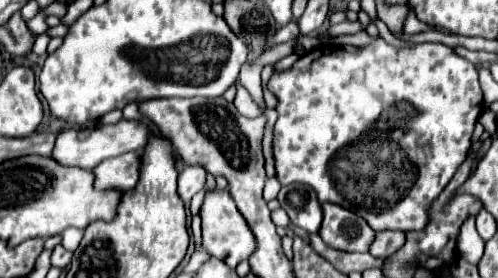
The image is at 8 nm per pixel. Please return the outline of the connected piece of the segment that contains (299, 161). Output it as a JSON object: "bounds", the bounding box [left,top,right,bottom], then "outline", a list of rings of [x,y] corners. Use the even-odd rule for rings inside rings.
{"bounds":[266,36,482,230],"outline":[[[382,36],[374,38],[370,44],[354,46],[354,50],[344,48],[314,48],[300,56],[292,68],[284,72],[274,72],[266,84],[266,88],[276,96],[276,112],[278,120],[274,124],[274,160],[276,160],[276,176],[280,184],[308,184],[316,190],[320,202],[332,202],[342,208],[350,208],[360,212],[358,216],[368,222],[372,230],[422,230],[428,222],[428,206],[430,202],[444,190],[450,182],[452,174],[458,170],[460,162],[464,162],[466,152],[472,144],[472,132],[476,120],[482,112],[482,90],[478,84],[478,72],[472,62],[458,56],[452,48],[444,44],[424,42],[410,48],[396,48],[388,44]],[[398,104],[410,104],[412,114],[404,114],[404,126],[408,136],[412,136],[412,162],[418,168],[418,178],[410,188],[410,198],[402,198],[388,212],[364,212],[354,202],[346,200],[338,190],[334,180],[330,178],[328,164],[330,158],[344,148],[348,142],[358,140],[362,136],[370,136],[372,124],[384,110],[396,108]]]}

